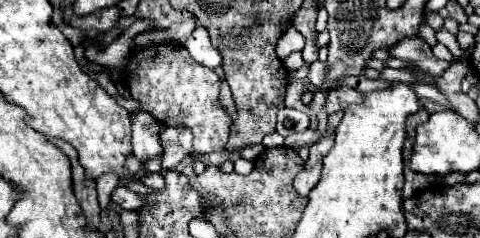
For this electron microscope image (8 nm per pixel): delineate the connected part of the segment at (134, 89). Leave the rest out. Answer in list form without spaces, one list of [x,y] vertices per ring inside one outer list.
[[[157,44],[143,50],[135,50],[127,64],[127,86],[131,96],[141,104],[141,108],[153,114],[165,126],[189,126],[193,130],[193,148],[195,154],[211,154],[223,150],[229,138],[229,118],[219,104],[219,88],[221,80],[215,70],[205,68],[195,62],[185,46],[179,44]]]

